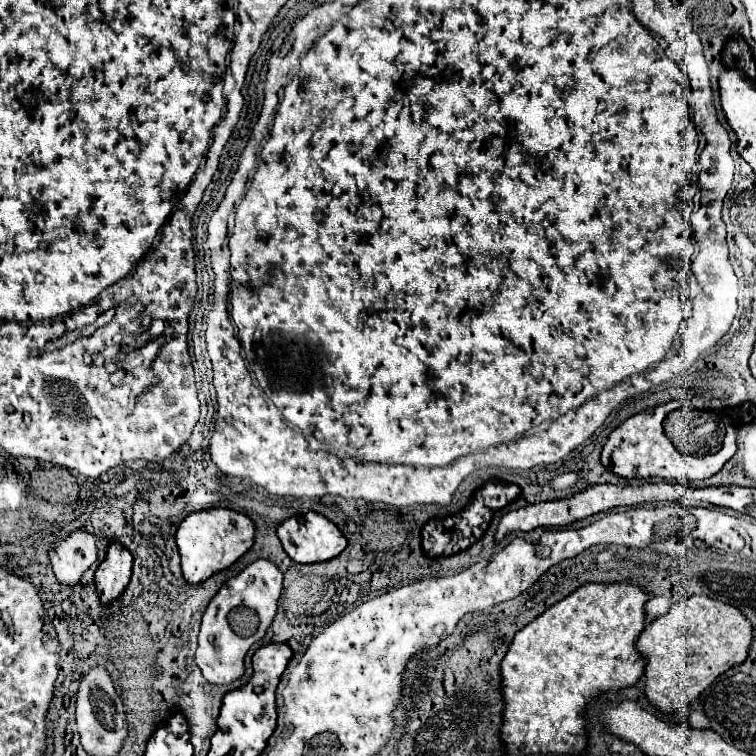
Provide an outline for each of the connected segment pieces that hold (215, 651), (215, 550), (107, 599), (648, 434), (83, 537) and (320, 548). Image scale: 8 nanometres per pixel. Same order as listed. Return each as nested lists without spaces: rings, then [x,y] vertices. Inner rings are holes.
[[[256,559],[244,571],[240,571],[236,577],[228,579],[220,587],[220,591],[210,601],[202,617],[198,649],[196,649],[196,663],[208,683],[228,685],[244,675],[244,657],[248,649],[266,635],[266,629],[270,627],[276,615],[276,603],[280,591],[282,591],[282,571],[266,559]]]
[[[208,509],[188,515],[176,533],[176,545],[182,555],[182,575],[188,585],[198,585],[214,573],[228,569],[254,543],[254,523],[230,509]]]
[[[112,543],[106,559],[100,563],[96,571],[96,591],[104,607],[112,605],[122,597],[126,585],[130,583],[132,573],[132,557],[118,543]]]
[[[658,405],[654,409],[646,409],[642,413],[632,415],[626,419],[620,427],[616,427],[610,435],[608,441],[602,449],[600,461],[604,467],[610,467],[616,477],[622,479],[634,479],[634,477],[662,477],[668,481],[704,481],[712,475],[716,475],[724,467],[724,449],[732,449],[732,441],[736,441],[736,431],[732,425],[722,425],[722,433],[726,433],[726,443],[720,451],[710,453],[706,457],[682,457],[674,445],[670,445],[670,439],[664,437],[662,433],[662,419],[666,413],[672,411],[672,405]]]
[[[74,531],[54,551],[50,551],[52,571],[62,585],[76,585],[98,559],[96,541],[88,531]]]
[[[314,511],[290,517],[278,525],[278,539],[288,557],[296,563],[328,561],[346,547],[340,529]]]

